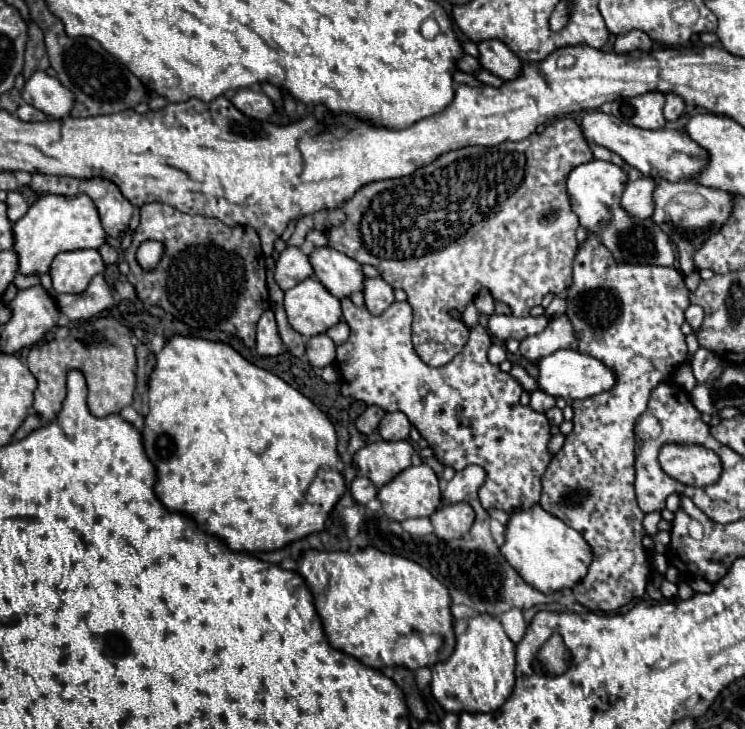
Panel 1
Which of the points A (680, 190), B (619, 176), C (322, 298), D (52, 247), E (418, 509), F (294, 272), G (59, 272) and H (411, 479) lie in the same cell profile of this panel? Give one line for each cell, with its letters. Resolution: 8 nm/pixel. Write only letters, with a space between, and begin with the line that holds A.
A
B
C
D
E H
F
G

